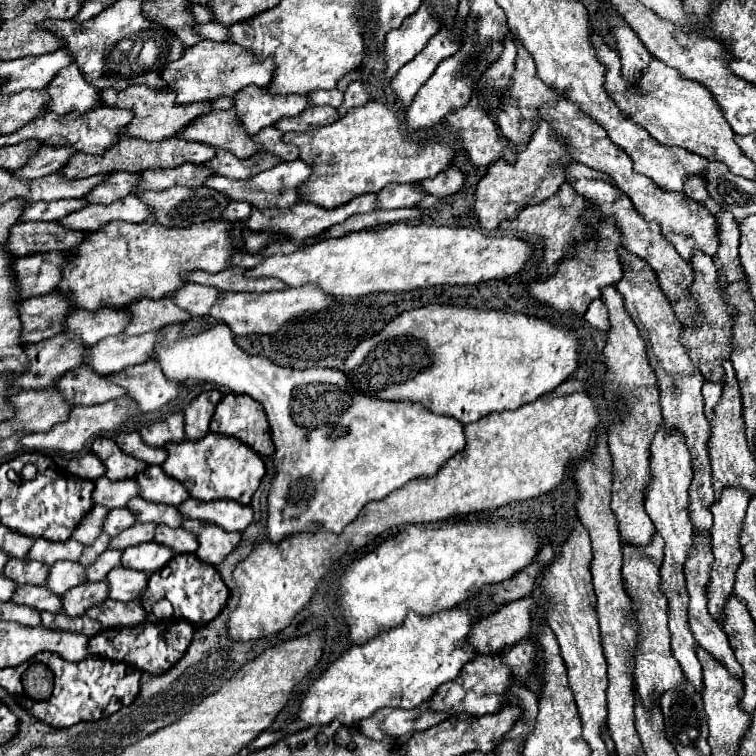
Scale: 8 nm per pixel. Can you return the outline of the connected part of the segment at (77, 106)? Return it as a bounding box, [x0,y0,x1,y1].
[47,63,101,115]

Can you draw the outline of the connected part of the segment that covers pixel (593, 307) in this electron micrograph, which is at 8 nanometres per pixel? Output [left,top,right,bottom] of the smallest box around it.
[585,299,609,331]

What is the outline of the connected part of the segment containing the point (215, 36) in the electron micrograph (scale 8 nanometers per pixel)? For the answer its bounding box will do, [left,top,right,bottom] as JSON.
[201,23,229,41]

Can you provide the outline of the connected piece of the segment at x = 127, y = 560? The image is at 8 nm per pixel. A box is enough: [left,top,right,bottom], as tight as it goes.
[121,541,173,573]

